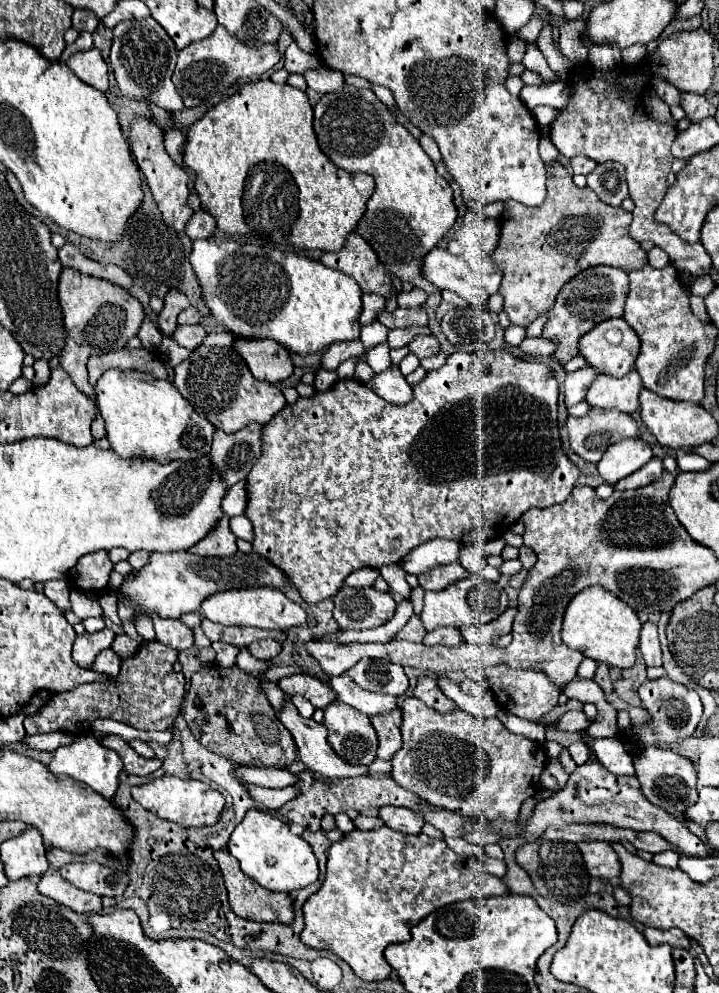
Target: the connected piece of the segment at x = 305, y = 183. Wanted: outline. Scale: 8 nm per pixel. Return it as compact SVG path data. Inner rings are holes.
M256 80L256 82L244 84L236 94L232 94L226 100L218 102L198 122L194 122L188 128L186 148L184 148L184 162L186 162L188 168L192 168L196 172L196 182L194 184L196 184L198 198L202 202L202 210L206 210L208 214L212 214L216 218L216 224L222 232L236 234L236 236L254 236L262 242L270 242L270 244L276 244L280 248L294 248L294 250L336 252L336 250L344 248L344 242L346 242L348 234L352 234L356 230L356 224L364 216L368 198L374 194L376 184L374 184L374 178L370 174L352 174L352 172L346 172L346 170L340 170L338 166L334 166L332 160L320 150L320 146L316 142L312 120L314 120L312 106L310 106L310 102L308 102L308 98L302 90L296 90L288 84L276 84L272 80Z

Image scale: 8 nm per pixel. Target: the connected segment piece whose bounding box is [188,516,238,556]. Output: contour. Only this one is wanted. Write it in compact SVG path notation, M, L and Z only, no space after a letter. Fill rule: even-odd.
M222 516L220 524L204 540L188 548L188 552L198 556L232 556L234 552L238 552L236 538L228 528L228 516Z

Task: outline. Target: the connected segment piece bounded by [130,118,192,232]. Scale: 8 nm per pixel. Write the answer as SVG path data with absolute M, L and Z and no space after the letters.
M144 118L134 120L132 122L130 140L132 140L132 154L136 158L136 164L140 166L140 170L144 172L144 176L148 180L148 186L150 186L150 190L154 194L158 210L164 216L164 222L168 226L176 228L178 232L182 232L186 228L190 216L192 216L192 210L186 204L186 198L188 198L188 186L186 186L188 184L188 176L186 176L186 172L180 166L176 166L172 162L172 158L166 154L162 132L160 132L160 128L154 122L148 122Z

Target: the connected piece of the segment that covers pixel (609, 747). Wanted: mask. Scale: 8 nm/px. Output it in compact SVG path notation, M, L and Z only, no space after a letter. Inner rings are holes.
M602 738L590 742L592 750L598 756L598 762L608 770L614 772L616 776L634 776L634 764L632 756L626 752L624 744L620 738Z

